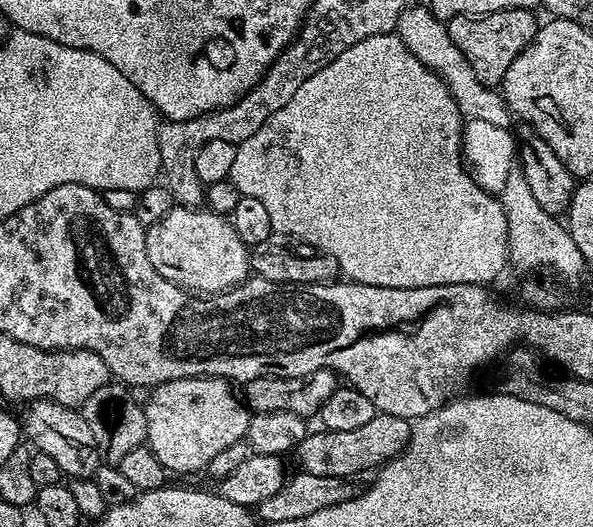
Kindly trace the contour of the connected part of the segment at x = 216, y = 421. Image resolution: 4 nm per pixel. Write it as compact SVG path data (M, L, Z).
M183 378L170 380L155 387L144 406L144 415L148 425L148 441L146 445L162 460L165 471L176 474L192 474L195 470L207 471L210 460L222 452L222 448L230 448L230 444L241 441L248 433L250 411L242 401L241 395L234 391L233 383L227 378Z

